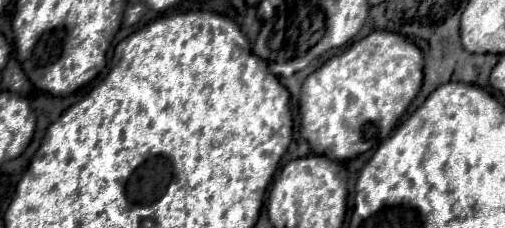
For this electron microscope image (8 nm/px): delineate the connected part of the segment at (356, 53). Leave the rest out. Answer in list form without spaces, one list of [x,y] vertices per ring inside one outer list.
[[[374,30],[317,68],[301,88],[301,134],[315,154],[349,160],[377,148],[395,128],[423,82],[423,54],[405,36]]]

